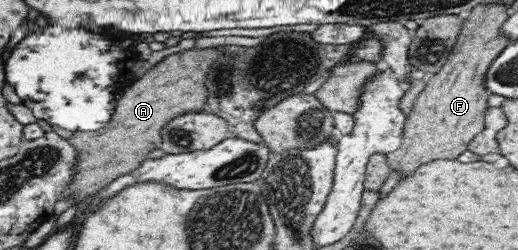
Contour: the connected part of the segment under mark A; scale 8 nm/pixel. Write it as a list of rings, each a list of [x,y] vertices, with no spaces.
[[[216,48],[189,49],[168,56],[142,77],[130,80],[114,106],[110,122],[104,128],[72,132],[66,141],[76,149],[76,162],[72,168],[72,180],[61,198],[74,199],[75,203],[71,206],[76,208],[80,208],[84,202],[89,203],[113,180],[136,170],[147,159],[150,150],[161,148],[160,130],[170,118],[190,110],[196,112],[205,109],[207,92],[204,78],[218,52],[220,50]]]

